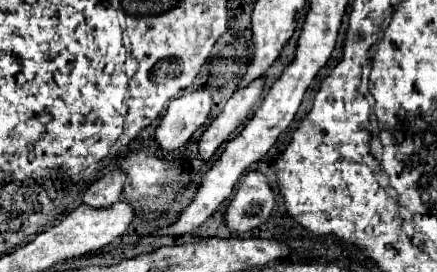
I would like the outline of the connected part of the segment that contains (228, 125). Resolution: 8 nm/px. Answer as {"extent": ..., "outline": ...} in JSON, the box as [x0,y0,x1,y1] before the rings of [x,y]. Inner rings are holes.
{"extent":[198,76,264,160],"outline":[[[264,76],[250,82],[250,86],[238,88],[232,98],[226,102],[226,108],[220,116],[212,120],[212,124],[204,130],[204,134],[198,140],[198,150],[204,160],[210,160],[214,152],[228,142],[234,132],[248,120],[254,106],[260,102],[260,96],[264,92]]]}

